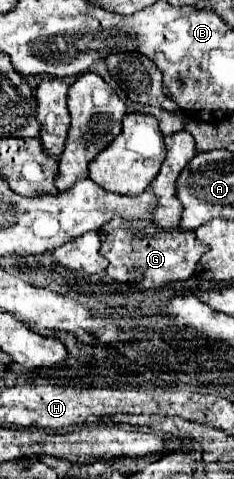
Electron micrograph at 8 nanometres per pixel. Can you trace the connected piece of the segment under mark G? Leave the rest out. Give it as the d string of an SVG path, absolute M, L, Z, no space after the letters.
M179 131L179 133L173 133L173 135L165 137L165 143L167 143L167 159L163 161L163 167L161 167L159 175L149 185L149 189L157 197L157 203L155 203L157 207L153 211L153 217L157 217L157 227L161 227L161 231L157 235L151 235L151 237L149 235L147 237L145 235L137 237L129 229L127 221L121 219L119 215L113 217L109 223L105 223L99 229L101 255L105 259L109 259L109 267L107 267L109 277L113 277L117 281L125 281L129 285L141 285L141 287L147 287L147 289L151 289L151 287L167 287L169 283L189 279L193 275L201 255L209 251L209 245L197 241L195 231L179 229L183 205L175 195L177 175L197 155L195 141L193 141L191 133Z

